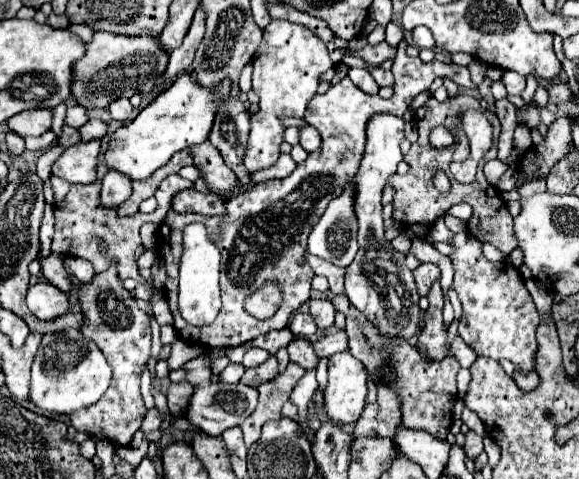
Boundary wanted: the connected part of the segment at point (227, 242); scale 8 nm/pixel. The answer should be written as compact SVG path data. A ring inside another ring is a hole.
M407 41L399 43L397 57L393 61L393 75L395 75L395 93L390 99L382 99L378 94L368 95L361 91L357 85L353 85L351 79L343 77L337 85L333 85L325 95L315 95L307 107L305 121L313 125L321 133L321 147L315 153L309 153L309 157L297 165L297 169L285 177L285 179L271 179L265 183L257 183L251 191L237 197L237 217L205 217L205 215L175 215L169 211L167 219L159 227L159 243L169 247L159 247L159 255L167 267L167 281L165 281L165 293L169 299L169 307L175 319L175 329L181 339L201 343L207 349L213 347L237 347L243 345L267 331L283 329L289 325L291 315L311 297L311 279L313 271L303 259L303 253L307 249L307 237L321 219L327 203L337 197L343 191L343 185L347 179L351 179L357 169L359 161L365 153L365 123L375 113L391 113L401 117L405 113L405 107L423 91L427 91L435 77L449 77L457 85L475 89L487 103L489 111L497 113L495 99L491 95L491 79L485 77L481 85L475 85L469 77L467 67L459 67L455 63L423 63L421 59L411 59L405 53ZM199 221L207 227L209 239L219 247L221 251L221 299L223 307L215 319L213 325L205 327L193 327L185 323L185 319L179 315L177 303L173 303L173 289L177 289L177 263L181 261L181 247L183 247L183 229ZM265 283L277 283L283 293L283 301L277 309L277 313L265 321L259 321L257 317L249 315L245 311L245 299L257 291L257 287L263 287Z

